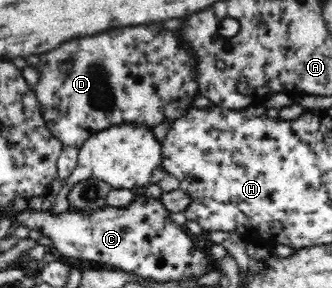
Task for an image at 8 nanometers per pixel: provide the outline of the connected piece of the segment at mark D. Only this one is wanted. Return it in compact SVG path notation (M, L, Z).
M138 25L138 27L122 27L122 29L110 29L110 33L98 33L92 37L80 37L80 39L72 39L64 45L60 45L58 49L39 54L37 62L37 71L39 73L39 81L36 84L35 96L40 102L42 108L42 117L46 122L47 128L52 132L52 135L62 142L64 146L76 147L80 149L84 141L92 137L96 132L103 129L111 128L112 126L132 124L134 126L148 126L153 128L155 125L163 121L174 121L180 119L190 108L195 107L194 101L201 93L199 92L199 85L197 84L196 56L193 55L191 47L187 45L187 41L181 37L179 30L175 38L175 29L164 29L162 33L154 33L150 27L146 25Z

